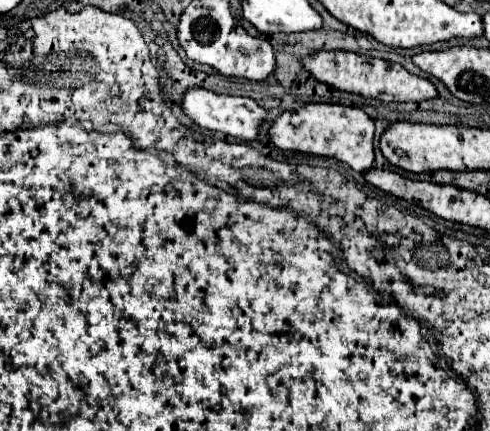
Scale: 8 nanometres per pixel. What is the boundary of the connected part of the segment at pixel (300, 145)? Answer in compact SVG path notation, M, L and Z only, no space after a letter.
M309 103L297 111L285 111L269 129L271 141L285 151L299 151L319 157L333 157L347 163L357 173L365 173L375 165L373 153L373 119L357 107L327 105L327 103Z

